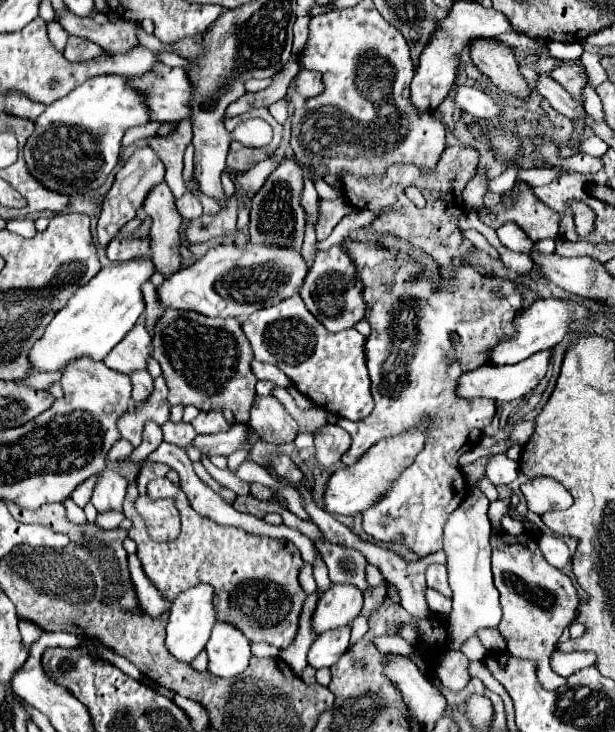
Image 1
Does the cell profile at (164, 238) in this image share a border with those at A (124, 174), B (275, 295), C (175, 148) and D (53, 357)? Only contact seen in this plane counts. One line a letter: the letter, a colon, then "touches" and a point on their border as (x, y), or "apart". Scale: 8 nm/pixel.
A: touches (151, 191)
B: touches (173, 273)
C: touches (170, 190)
D: touches (153, 263)

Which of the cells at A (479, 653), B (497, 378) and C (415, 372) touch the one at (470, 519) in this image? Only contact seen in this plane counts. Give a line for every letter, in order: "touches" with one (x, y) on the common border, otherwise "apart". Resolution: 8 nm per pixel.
A: touches (465, 640)
B: apart
C: touches (451, 513)

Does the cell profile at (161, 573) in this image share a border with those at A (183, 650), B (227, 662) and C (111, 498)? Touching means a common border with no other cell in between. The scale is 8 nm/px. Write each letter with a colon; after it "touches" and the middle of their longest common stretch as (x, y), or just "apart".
A: touches (210, 586)
B: touches (236, 628)
C: touches (124, 497)

